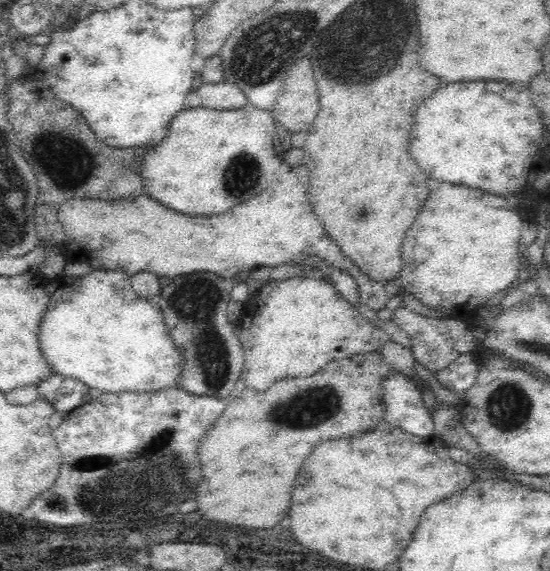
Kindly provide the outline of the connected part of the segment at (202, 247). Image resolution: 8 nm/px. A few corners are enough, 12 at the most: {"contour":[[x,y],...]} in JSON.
{"contour":[[283,163],[248,203],[212,217],[144,193],[69,199],[71,262],[232,277],[318,258],[374,310],[390,297],[342,253]]}

